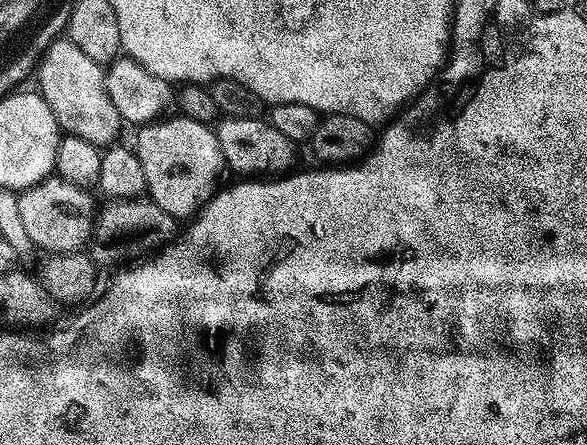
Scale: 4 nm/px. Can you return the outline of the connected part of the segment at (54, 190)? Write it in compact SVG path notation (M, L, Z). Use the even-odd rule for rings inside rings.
M51 176L30 186L27 190L18 194L20 200L20 216L24 220L25 231L35 242L39 251L50 254L73 254L81 251L91 241L96 217L96 205L89 189L85 186L68 184L68 180L57 176Z

